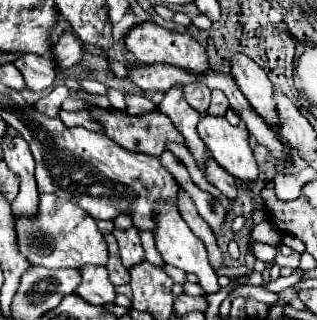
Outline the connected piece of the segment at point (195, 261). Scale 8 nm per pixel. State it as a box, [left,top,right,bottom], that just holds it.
[154,203,220,295]

